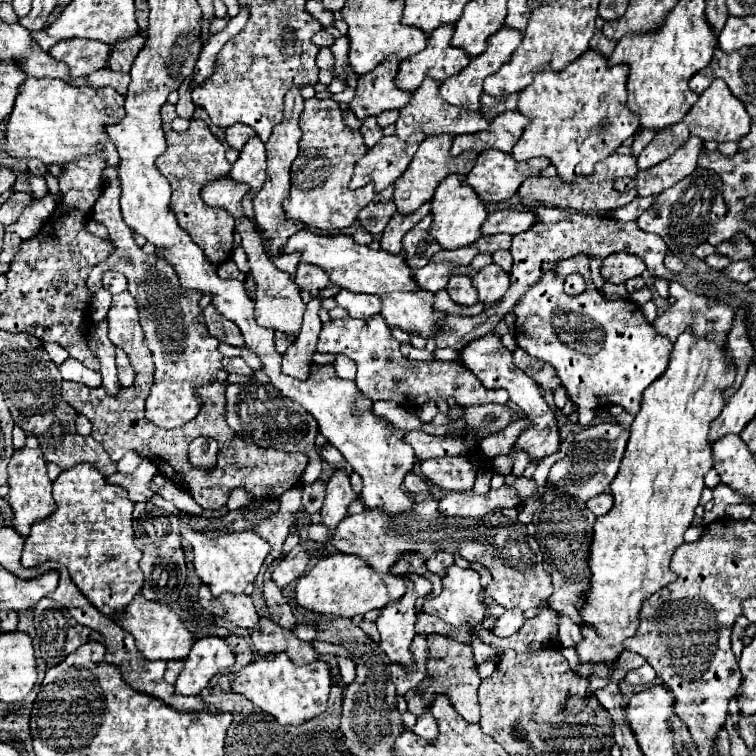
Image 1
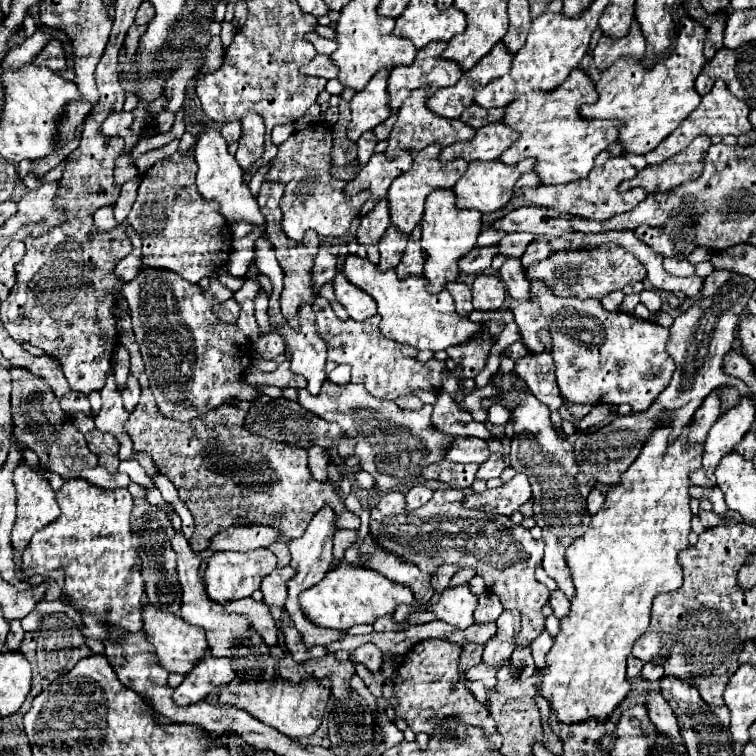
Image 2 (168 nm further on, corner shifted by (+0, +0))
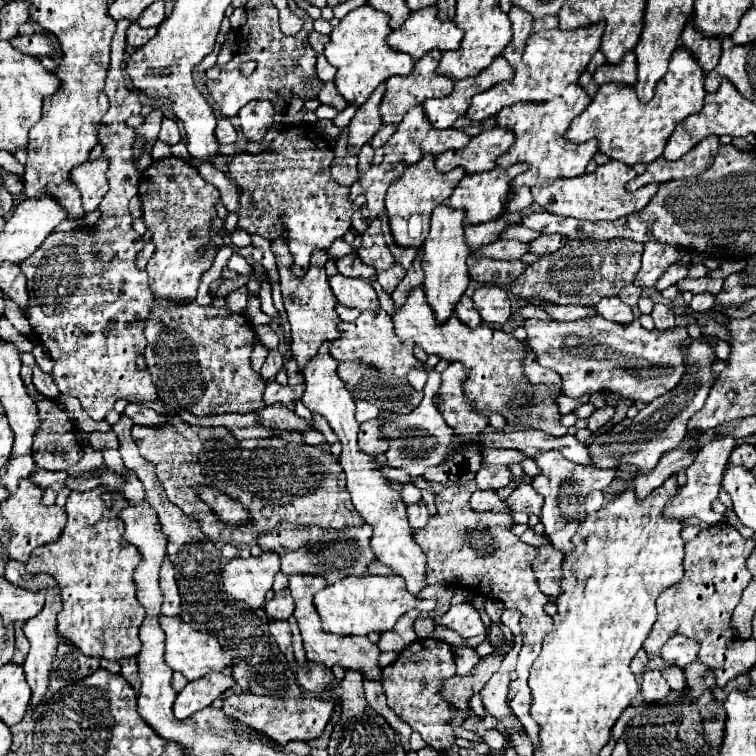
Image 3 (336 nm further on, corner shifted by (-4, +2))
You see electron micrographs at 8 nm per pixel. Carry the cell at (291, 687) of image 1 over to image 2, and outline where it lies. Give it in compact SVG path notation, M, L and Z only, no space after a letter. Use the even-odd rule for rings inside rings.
M304 678L300 682L290 682L290 680L264 680L264 684L240 684L238 688L230 690L224 688L220 692L220 702L222 704L232 704L238 706L246 712L250 712L254 718L260 722L276 728L284 736L298 738L298 736L310 736L322 722L326 702L330 696L330 684L332 680L328 678Z

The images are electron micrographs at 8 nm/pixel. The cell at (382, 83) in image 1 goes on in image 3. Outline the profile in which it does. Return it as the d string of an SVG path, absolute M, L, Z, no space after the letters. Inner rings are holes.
M380 84L372 96L368 98L368 102L364 102L364 106L360 106L356 110L356 116L352 118L350 126L348 126L348 152L350 154L358 154L360 148L370 142L370 138L378 132L378 128L382 126L382 118L378 112L378 106L382 102L386 84Z

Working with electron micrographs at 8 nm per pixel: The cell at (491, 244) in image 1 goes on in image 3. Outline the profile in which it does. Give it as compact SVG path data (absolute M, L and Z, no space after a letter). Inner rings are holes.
M546 234L546 236L540 236L538 240L530 242L530 246L532 246L532 254L546 256L546 254L552 254L552 252L564 248L566 242L568 242L568 238L564 238L562 234Z

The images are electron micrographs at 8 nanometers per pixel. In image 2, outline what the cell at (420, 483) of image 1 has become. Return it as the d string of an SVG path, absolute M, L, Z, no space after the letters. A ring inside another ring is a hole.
M414 484L414 486L408 490L408 494L406 494L406 506L408 506L410 510L414 510L414 508L426 504L430 498L432 498L432 490L430 490L428 486L424 486L424 484Z

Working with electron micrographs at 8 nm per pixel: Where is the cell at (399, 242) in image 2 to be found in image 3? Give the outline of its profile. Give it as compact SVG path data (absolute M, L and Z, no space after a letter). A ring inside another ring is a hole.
M396 264L396 266L388 268L388 270L380 270L378 272L378 284L382 286L384 292L392 294L396 290L396 286L402 282L404 274L406 274L406 270L400 264Z

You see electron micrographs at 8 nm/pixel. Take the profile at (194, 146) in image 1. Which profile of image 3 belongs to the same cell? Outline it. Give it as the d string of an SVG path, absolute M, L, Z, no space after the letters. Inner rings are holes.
M162 158L154 160L148 170L142 172L140 176L140 200L142 200L142 218L146 226L152 230L152 242L156 244L156 252L150 258L146 272L150 276L150 290L154 298L168 300L172 304L182 304L182 302L192 302L196 298L196 290L200 284L200 276L212 266L212 260L216 258L216 248L210 244L210 220L216 214L216 200L220 198L220 192L216 186L208 184L196 168L192 168L186 160L182 158ZM202 246L208 246L206 254L198 254Z

